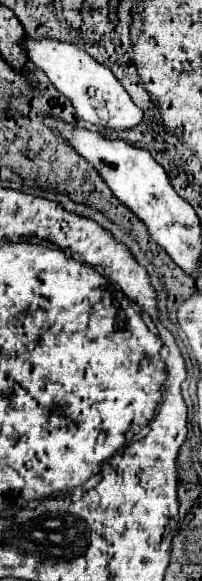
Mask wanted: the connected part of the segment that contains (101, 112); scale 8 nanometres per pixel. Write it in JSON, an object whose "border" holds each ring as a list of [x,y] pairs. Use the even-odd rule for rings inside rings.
{"border":[[[26,36],[22,42],[22,48],[26,52],[26,58],[48,76],[48,80],[56,86],[56,90],[62,96],[66,96],[72,102],[76,114],[82,120],[102,130],[116,130],[116,132],[134,128],[136,124],[140,124],[142,110],[132,102],[128,92],[116,80],[116,76],[76,44],[66,40],[46,38],[46,36],[44,38]]]}

